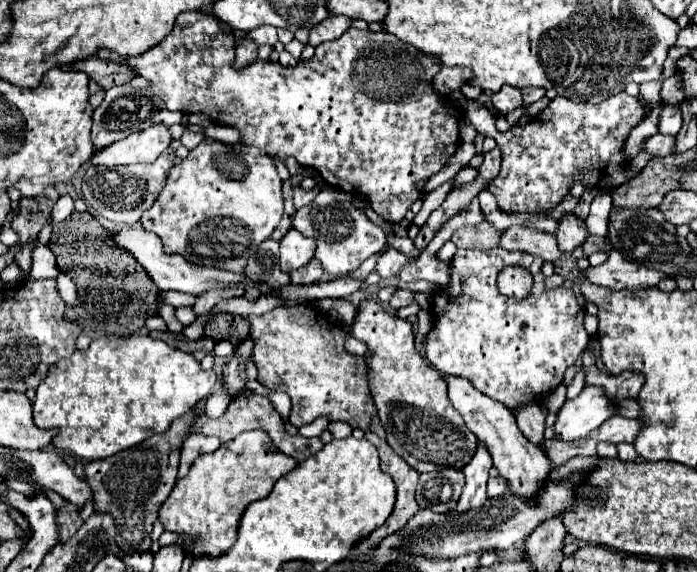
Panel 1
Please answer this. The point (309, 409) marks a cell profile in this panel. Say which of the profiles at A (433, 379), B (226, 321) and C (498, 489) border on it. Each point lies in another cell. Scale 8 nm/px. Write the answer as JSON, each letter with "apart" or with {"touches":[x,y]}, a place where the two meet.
{"A":{"touches":[373,398]},"B":{"touches":[250,326]},"C":"apart"}

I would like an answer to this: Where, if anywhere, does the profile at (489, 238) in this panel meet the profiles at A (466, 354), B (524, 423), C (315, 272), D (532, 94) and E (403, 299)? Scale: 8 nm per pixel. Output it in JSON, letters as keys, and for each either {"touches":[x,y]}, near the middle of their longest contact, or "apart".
{"A":{"touches":[478,249]},"B":"apart","C":"apart","D":"apart","E":"apart"}

